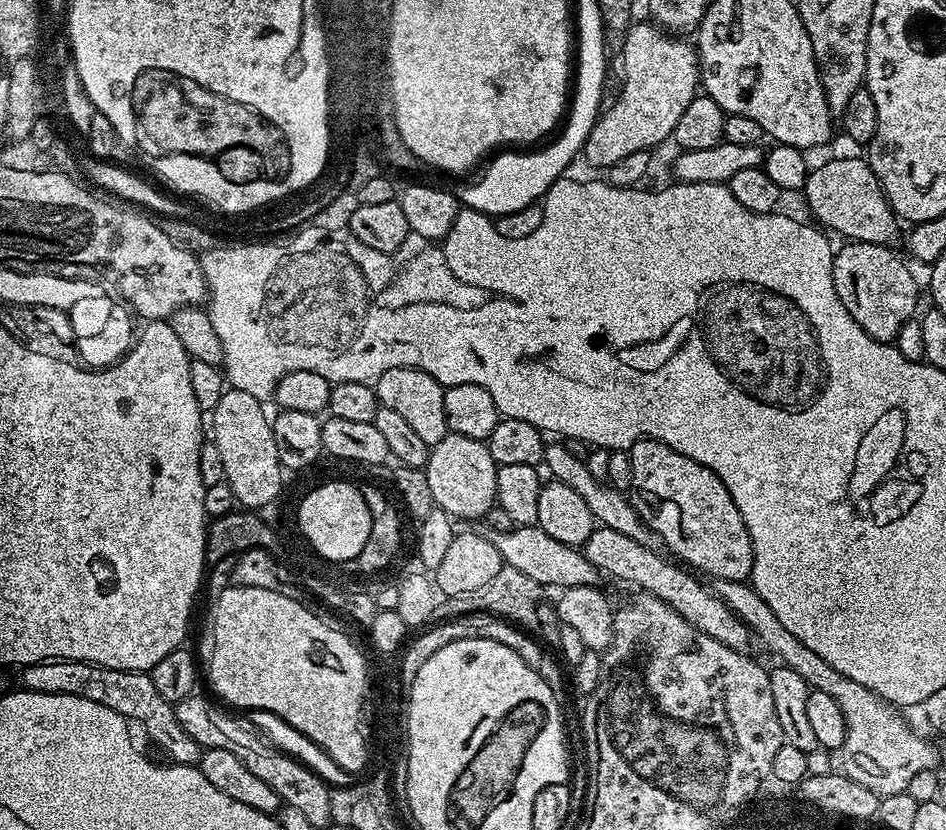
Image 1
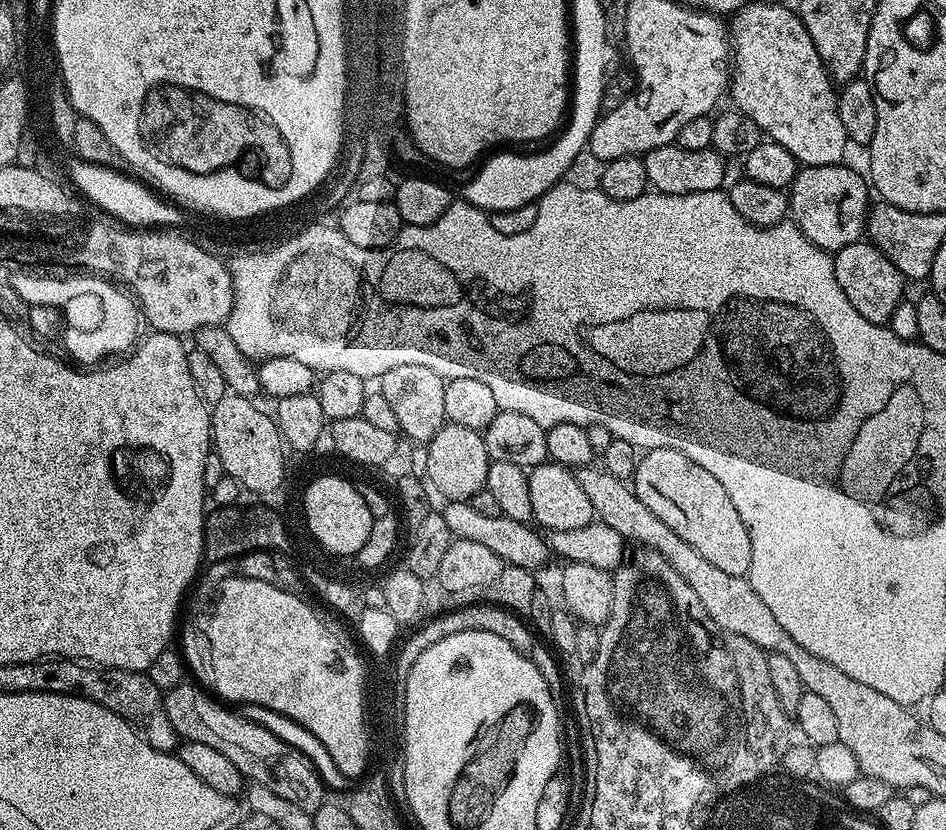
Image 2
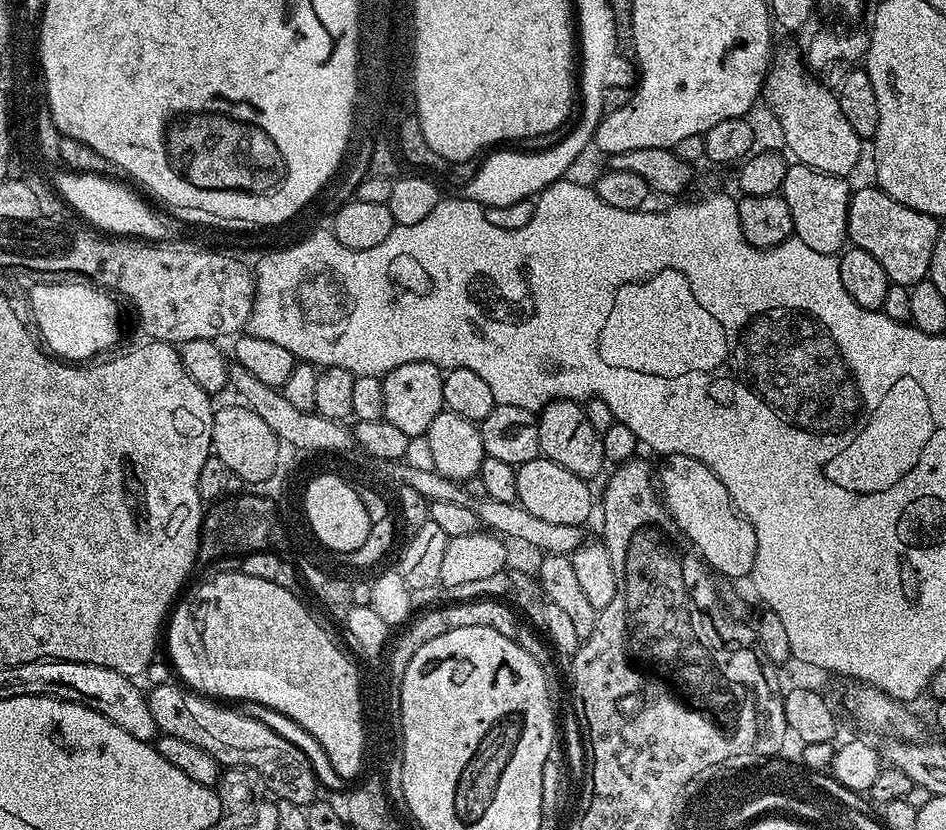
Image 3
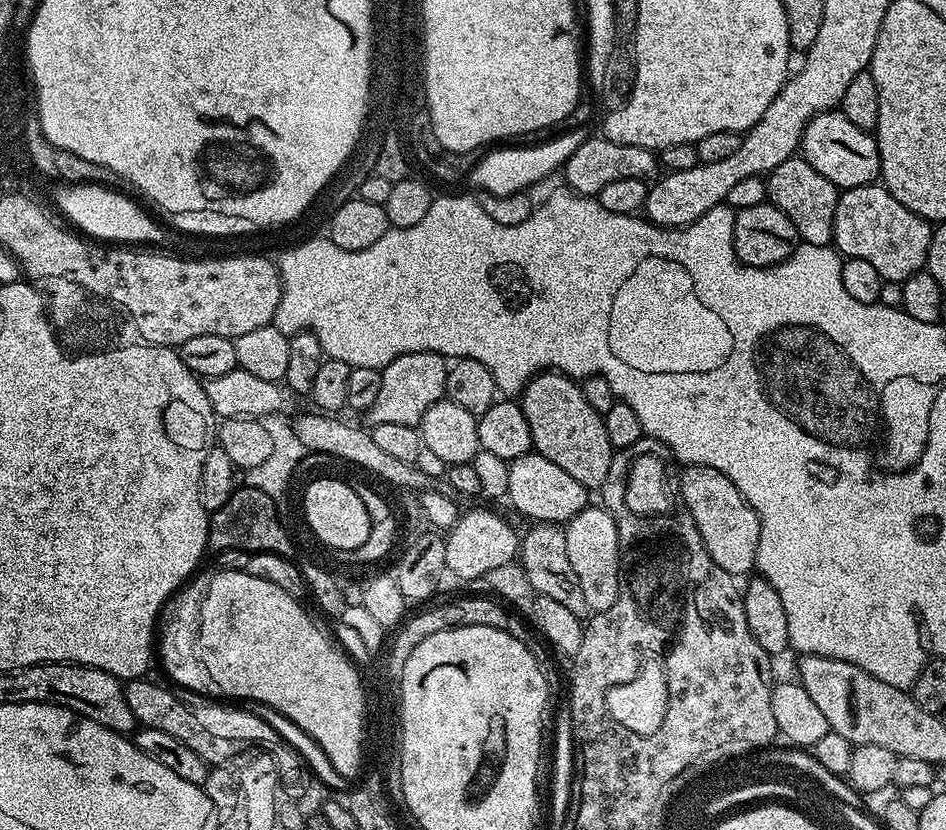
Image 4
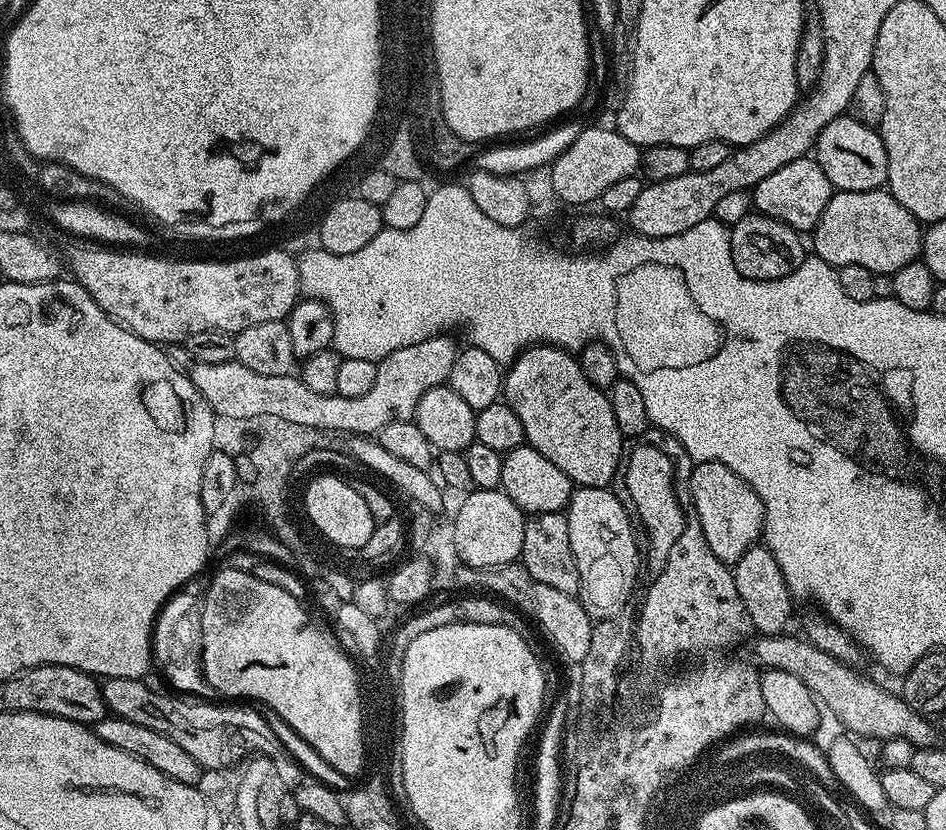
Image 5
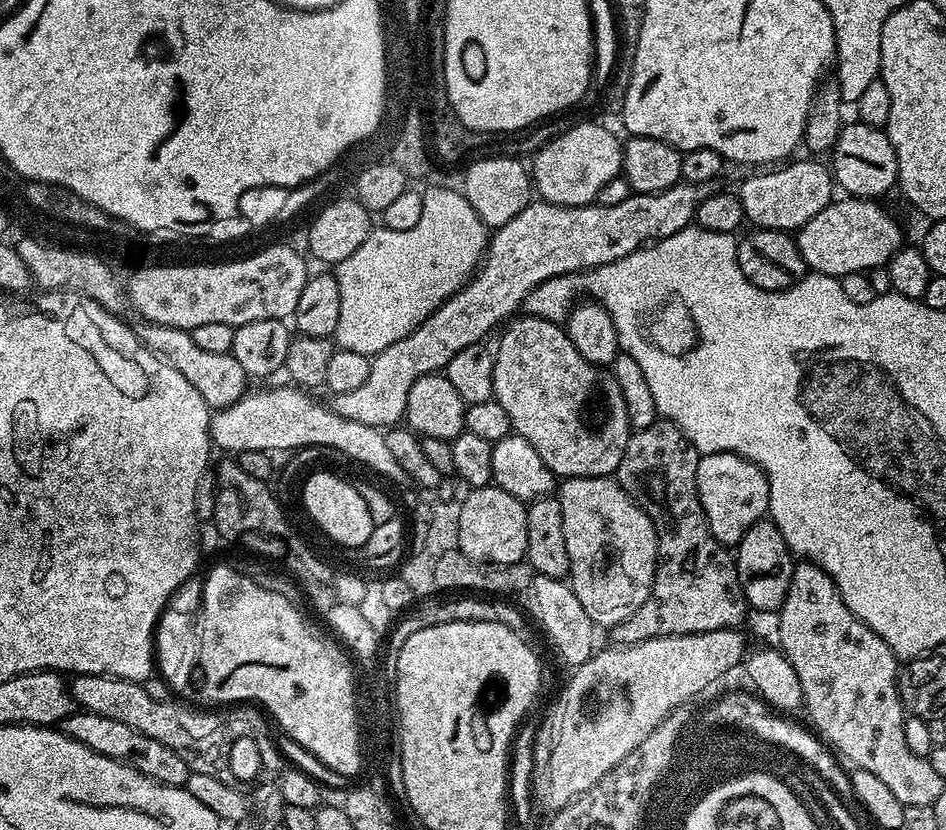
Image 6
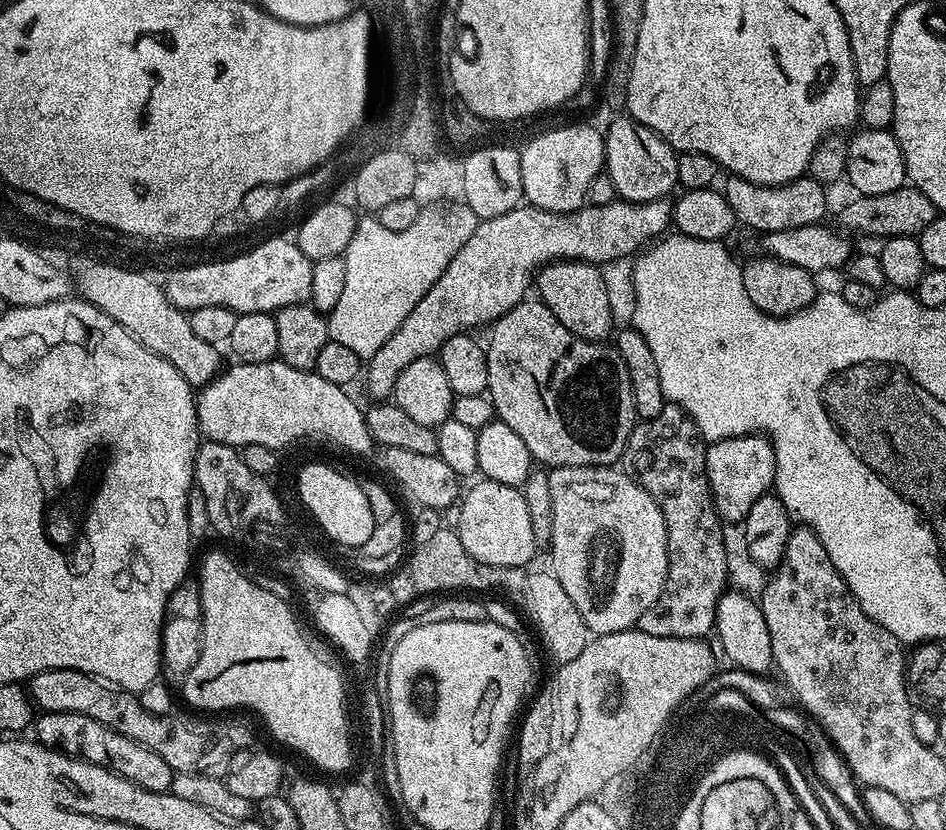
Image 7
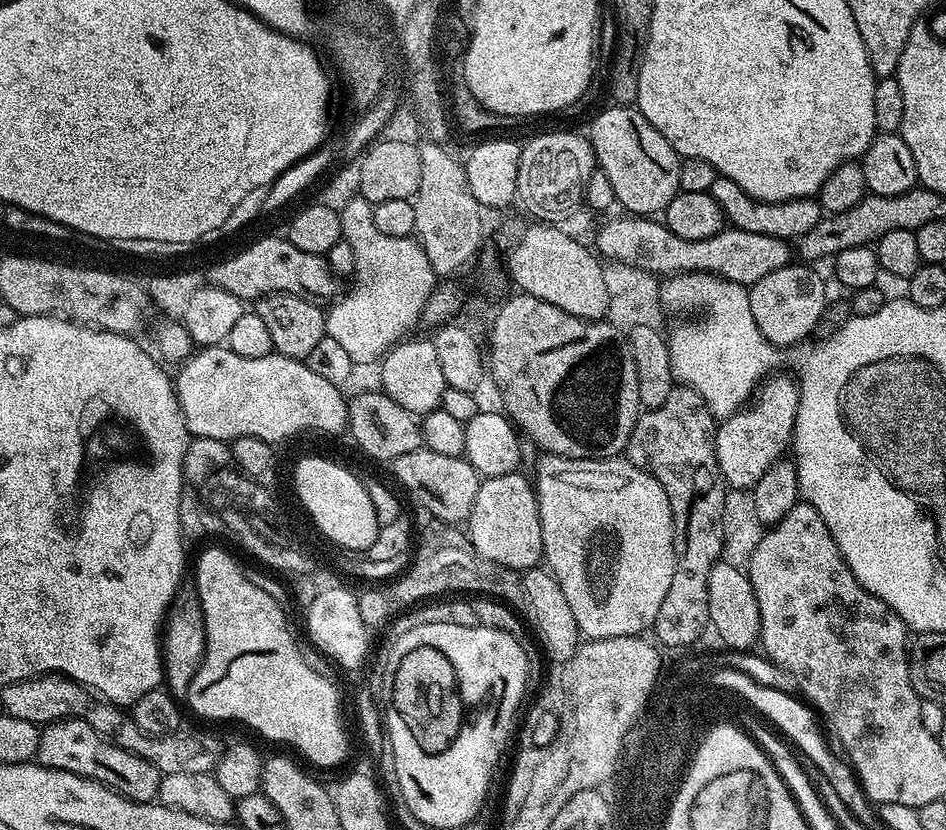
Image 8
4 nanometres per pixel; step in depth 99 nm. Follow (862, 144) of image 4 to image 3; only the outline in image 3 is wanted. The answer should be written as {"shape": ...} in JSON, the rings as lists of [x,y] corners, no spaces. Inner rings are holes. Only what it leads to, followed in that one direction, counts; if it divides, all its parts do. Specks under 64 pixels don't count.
{"shape":[[[777,47],[772,63],[768,65],[768,75],[764,77],[763,99],[768,99],[780,123],[784,144],[796,155],[793,157],[799,163],[810,166],[815,172],[851,177],[851,172],[860,160],[862,141],[842,115],[842,106],[838,106],[836,92],[819,84],[811,75],[815,76],[802,59],[801,49],[799,52],[796,48]]]}

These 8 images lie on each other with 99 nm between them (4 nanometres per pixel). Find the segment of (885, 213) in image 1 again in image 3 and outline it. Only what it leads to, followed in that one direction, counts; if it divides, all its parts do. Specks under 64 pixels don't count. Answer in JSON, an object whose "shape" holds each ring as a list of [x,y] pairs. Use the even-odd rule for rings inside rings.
{"shape":[[[799,162],[789,163],[779,195],[784,197],[786,206],[790,206],[795,239],[806,242],[806,246],[810,246],[810,250],[818,250],[818,254],[836,256],[845,247],[848,234],[848,203],[853,194],[848,183],[845,177],[815,172],[810,166]]]}

